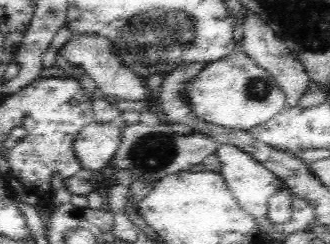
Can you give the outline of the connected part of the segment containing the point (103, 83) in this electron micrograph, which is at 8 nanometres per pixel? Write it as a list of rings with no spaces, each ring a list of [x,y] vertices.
[[[87,34],[80,38],[71,38],[64,46],[58,50],[58,53],[73,66],[82,69],[93,81],[96,89],[101,91],[102,97],[113,97],[117,101],[132,101],[141,103],[147,101],[149,92],[145,89],[145,82],[131,68],[125,66],[115,52],[113,46],[107,42],[107,38]]]

